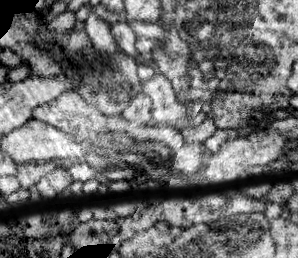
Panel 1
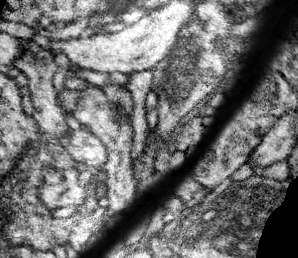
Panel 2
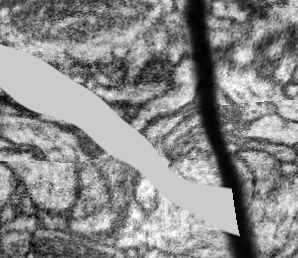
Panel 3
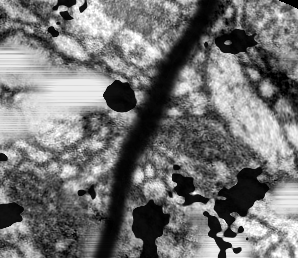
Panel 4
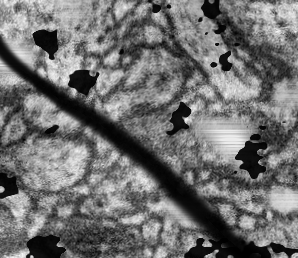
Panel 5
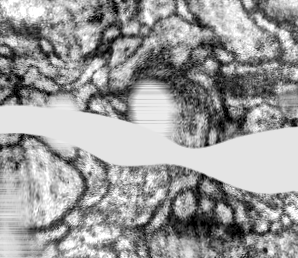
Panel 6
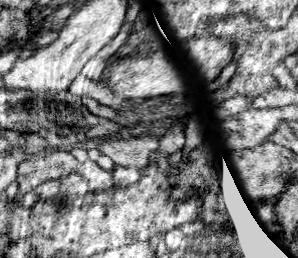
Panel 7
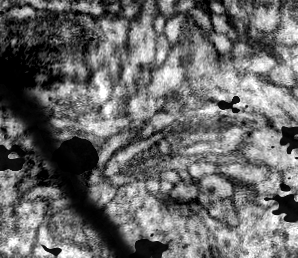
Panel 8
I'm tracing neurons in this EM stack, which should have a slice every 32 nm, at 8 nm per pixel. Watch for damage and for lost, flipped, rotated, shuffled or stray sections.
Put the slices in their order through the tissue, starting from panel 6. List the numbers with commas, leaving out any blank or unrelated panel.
6, 5, 7, 2, 4, 8, 3, 1

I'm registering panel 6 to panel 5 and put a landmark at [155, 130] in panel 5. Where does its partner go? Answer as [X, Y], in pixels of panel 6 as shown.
[172, 88]

